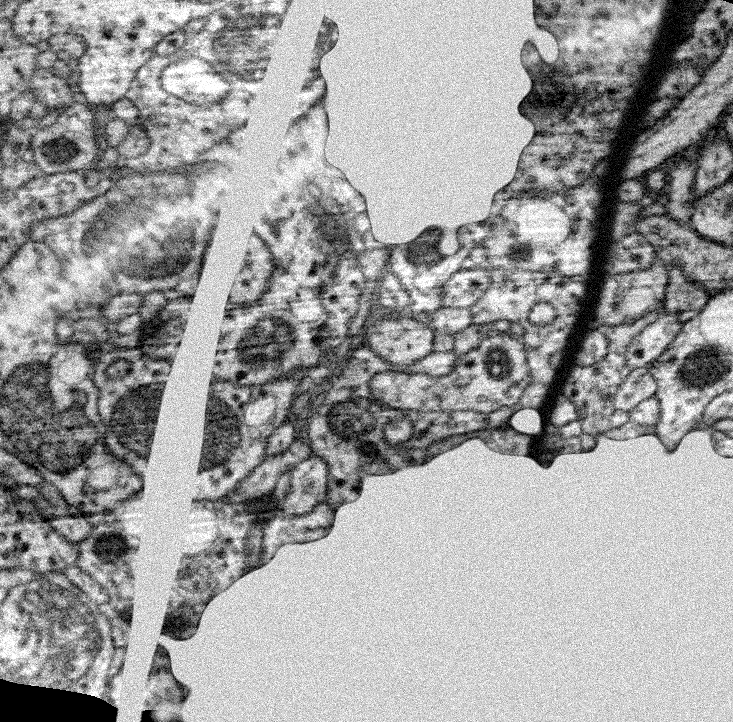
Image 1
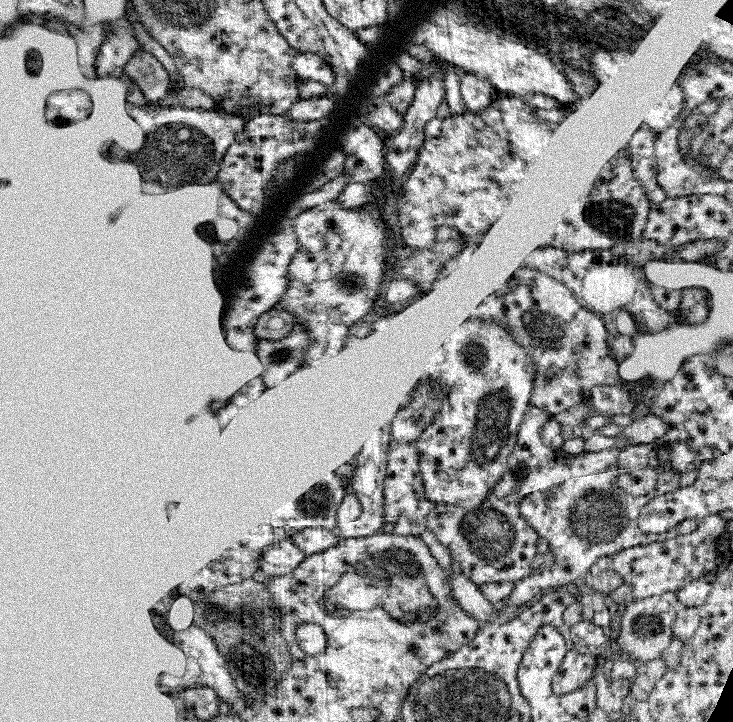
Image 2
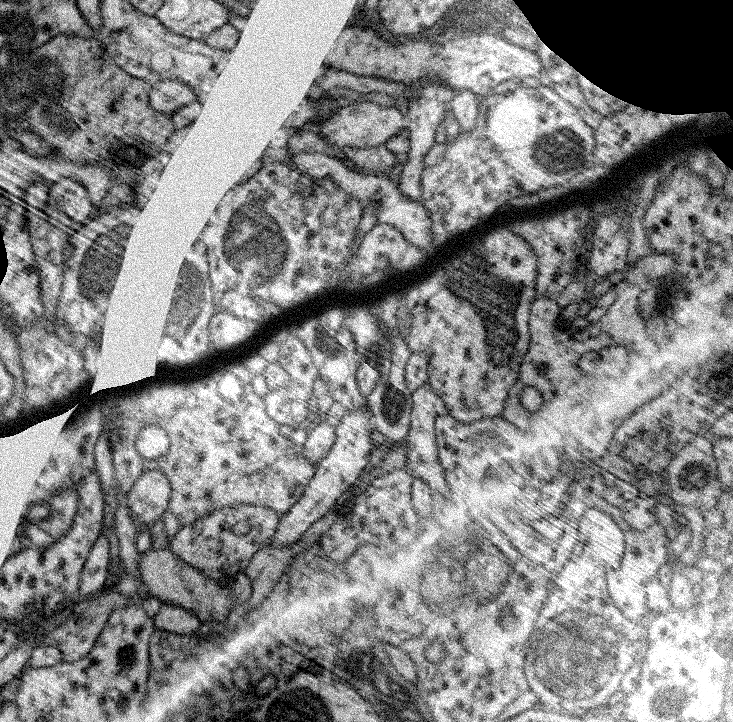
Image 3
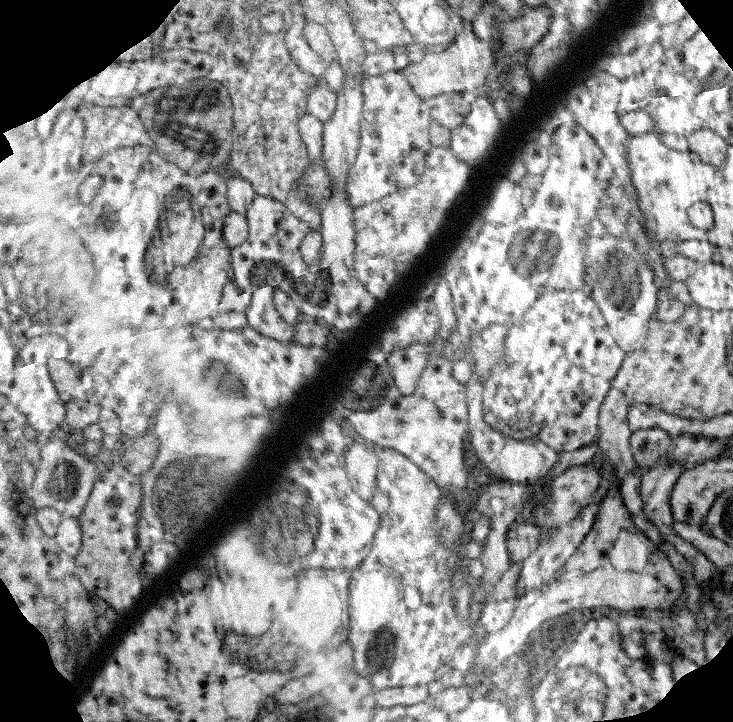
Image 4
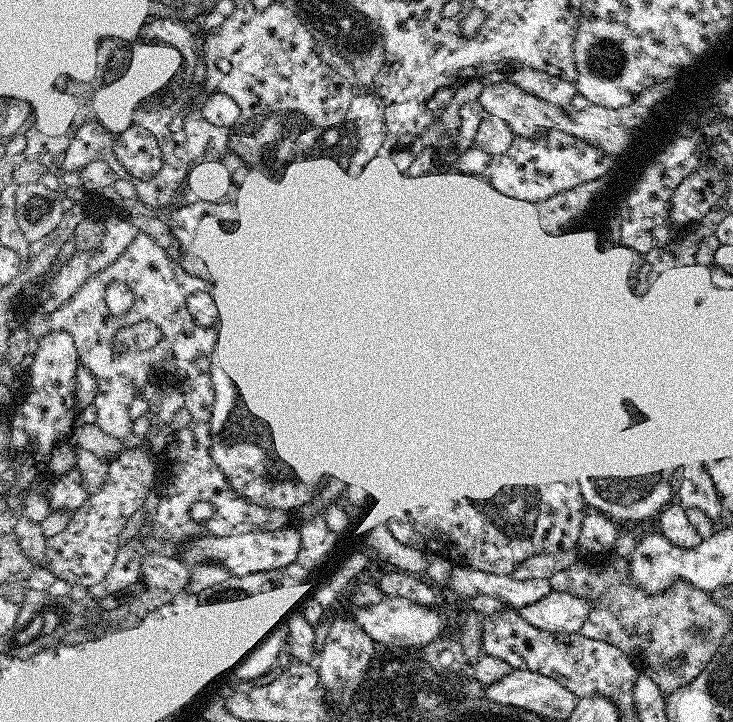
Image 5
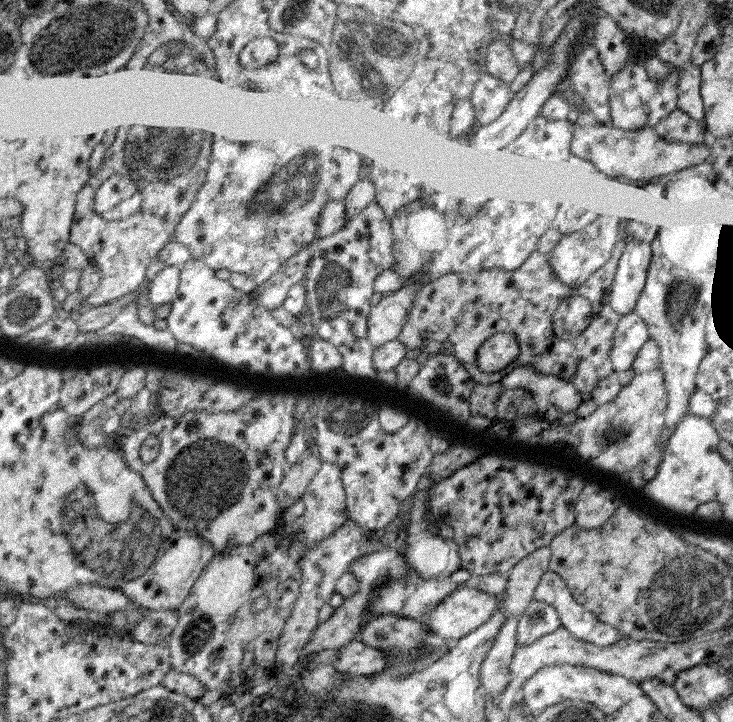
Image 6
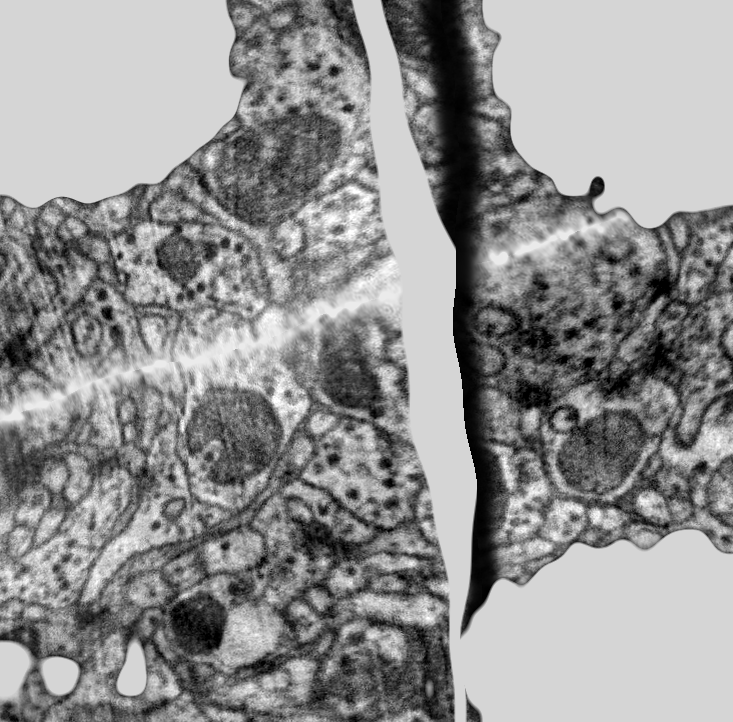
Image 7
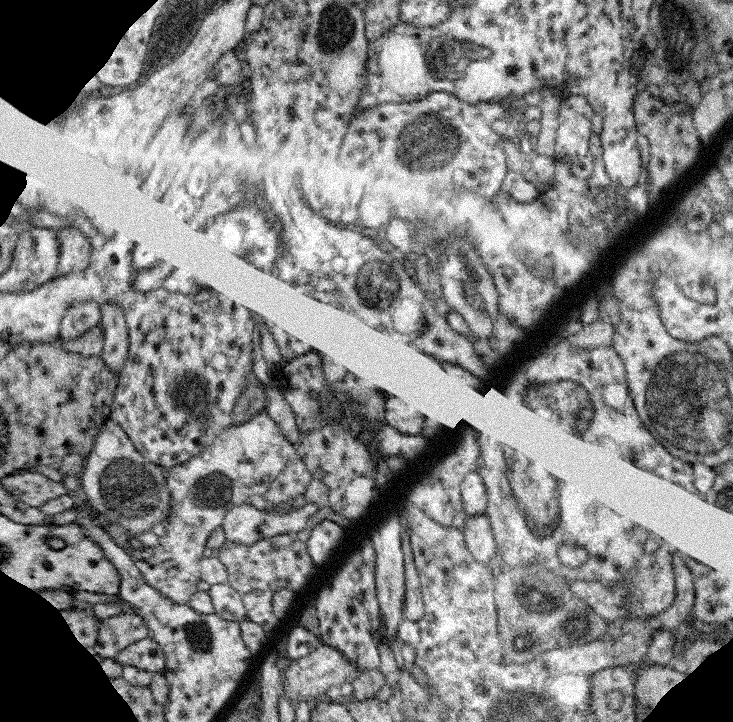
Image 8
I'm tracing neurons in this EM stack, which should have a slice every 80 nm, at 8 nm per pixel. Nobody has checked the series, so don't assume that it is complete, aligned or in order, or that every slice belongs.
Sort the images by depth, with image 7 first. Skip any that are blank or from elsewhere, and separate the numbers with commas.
7, 5, 3, 2, 8, 4, 6, 1

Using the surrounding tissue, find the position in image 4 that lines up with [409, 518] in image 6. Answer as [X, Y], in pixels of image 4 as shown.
[487, 445]

